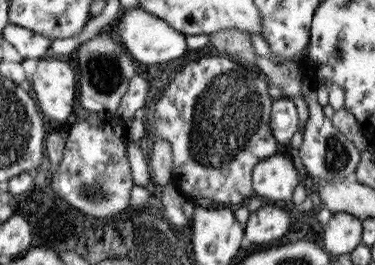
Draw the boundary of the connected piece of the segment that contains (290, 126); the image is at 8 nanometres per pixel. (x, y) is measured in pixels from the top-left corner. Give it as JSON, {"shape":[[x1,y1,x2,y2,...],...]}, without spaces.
{"shape":[[280,99,271,102,269,127,277,143,288,144,298,130,298,115,290,100]]}

